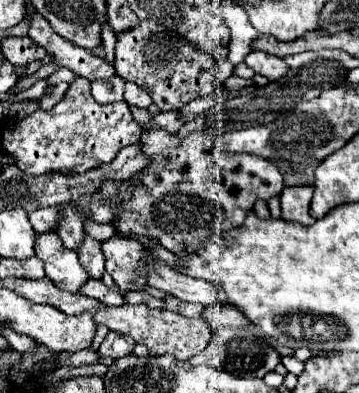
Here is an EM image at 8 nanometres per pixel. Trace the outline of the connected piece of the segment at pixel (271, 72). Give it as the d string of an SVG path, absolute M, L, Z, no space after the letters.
M261 50L249 52L247 58L245 58L245 64L247 64L249 68L253 68L257 74L267 76L271 82L279 80L279 78L285 76L287 70L289 70L287 64L285 64L281 58L271 56L271 54L265 54L265 52L261 52Z

